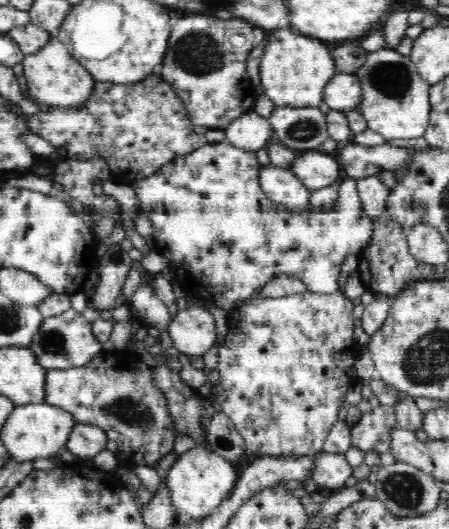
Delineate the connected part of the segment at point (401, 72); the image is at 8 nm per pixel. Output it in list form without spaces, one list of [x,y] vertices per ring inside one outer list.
[[[387,47],[373,53],[368,52],[364,63],[355,75],[362,88],[361,102],[357,109],[367,121],[368,129],[383,135],[387,141],[395,138],[419,138],[426,135],[427,128],[430,127],[430,86],[432,84],[419,75],[410,56],[403,56],[397,52],[397,49]]]

